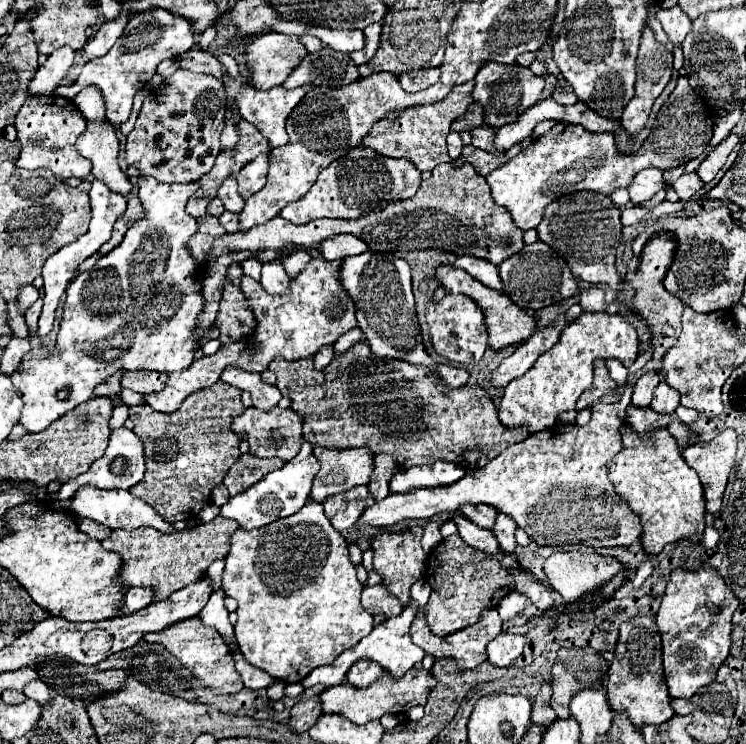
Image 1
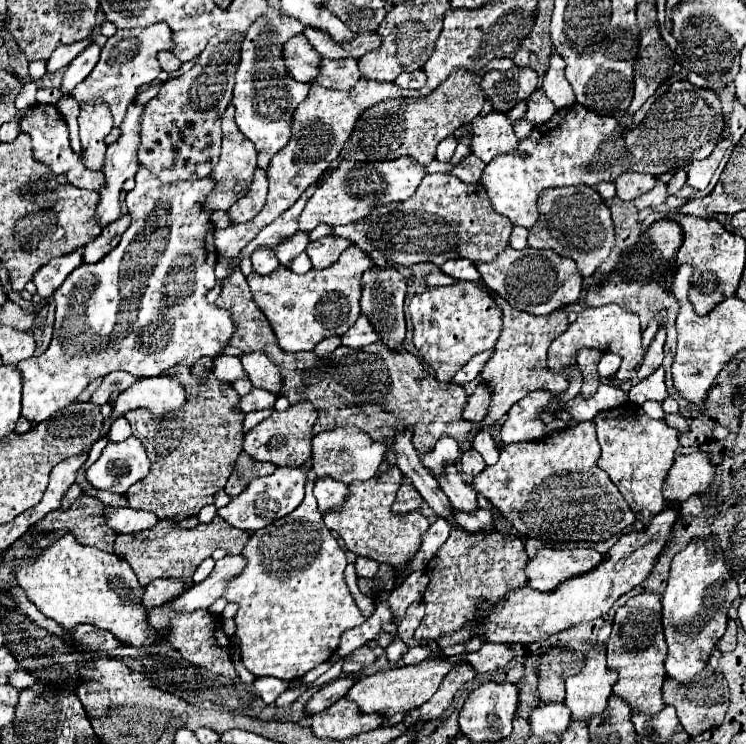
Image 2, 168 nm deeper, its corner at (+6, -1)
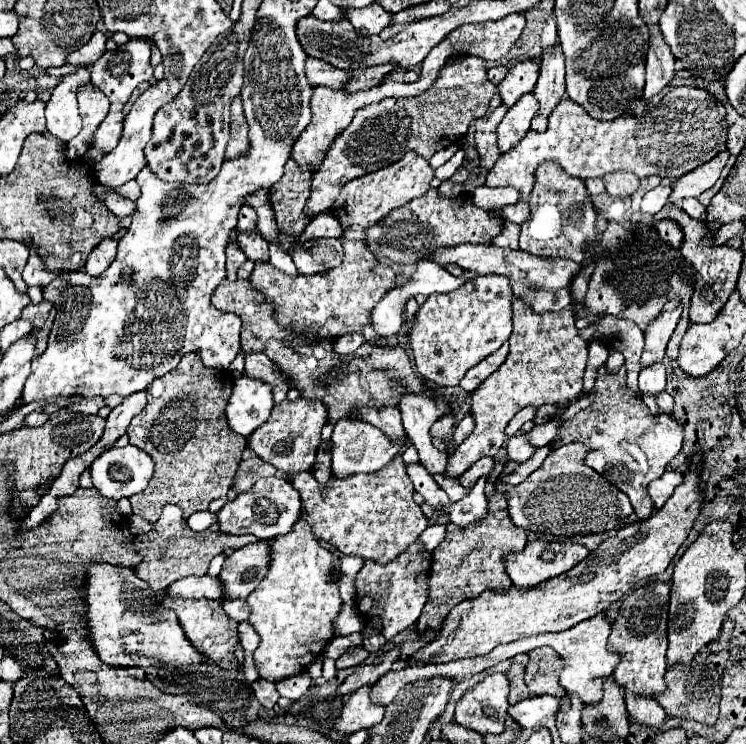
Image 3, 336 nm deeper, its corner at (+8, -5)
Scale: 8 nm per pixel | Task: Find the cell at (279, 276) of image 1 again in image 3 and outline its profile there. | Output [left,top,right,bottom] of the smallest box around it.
[238,231,268,263]

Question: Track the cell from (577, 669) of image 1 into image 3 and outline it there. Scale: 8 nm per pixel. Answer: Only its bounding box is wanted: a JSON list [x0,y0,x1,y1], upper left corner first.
[526,647,564,699]

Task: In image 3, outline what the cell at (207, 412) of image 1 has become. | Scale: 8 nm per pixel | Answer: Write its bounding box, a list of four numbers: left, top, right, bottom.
[128,353,246,523]

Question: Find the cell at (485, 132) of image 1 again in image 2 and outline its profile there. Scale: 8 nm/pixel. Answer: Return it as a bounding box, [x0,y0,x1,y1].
[472,111,518,163]

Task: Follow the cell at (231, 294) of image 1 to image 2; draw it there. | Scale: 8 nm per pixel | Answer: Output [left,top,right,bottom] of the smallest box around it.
[216,269,470,455]

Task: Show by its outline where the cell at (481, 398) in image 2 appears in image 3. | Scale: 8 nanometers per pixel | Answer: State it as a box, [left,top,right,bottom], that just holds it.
[452,413,476,445]

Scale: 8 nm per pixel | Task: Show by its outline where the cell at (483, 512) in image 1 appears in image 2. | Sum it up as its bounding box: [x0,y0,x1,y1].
[436,465,478,513]

